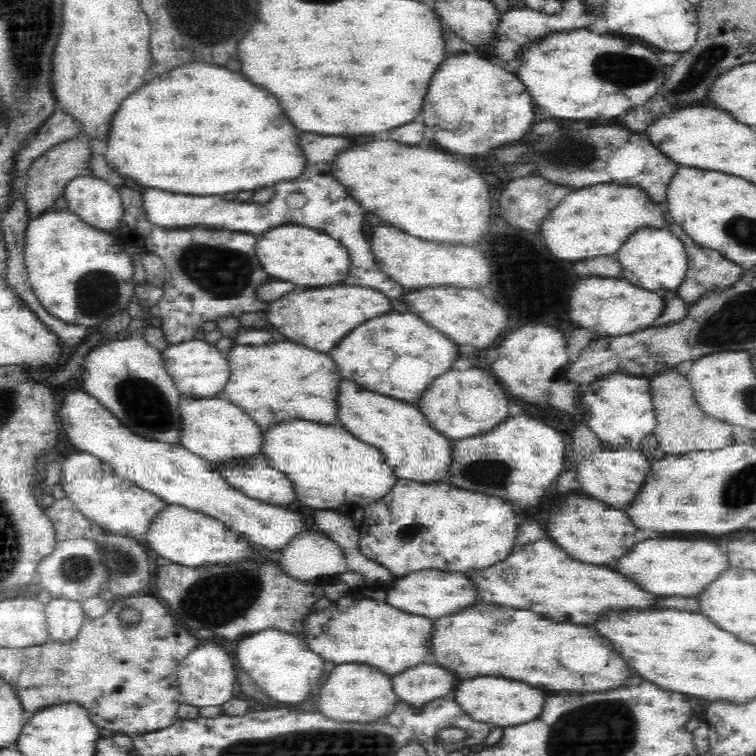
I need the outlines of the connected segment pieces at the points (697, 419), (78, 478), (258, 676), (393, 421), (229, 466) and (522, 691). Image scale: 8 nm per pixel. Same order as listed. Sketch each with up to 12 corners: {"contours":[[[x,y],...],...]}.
{"contours":[[[664,366],[646,379],[666,454],[732,445],[687,376]],[[85,452],[60,486],[92,522],[144,539],[165,502]],[[266,628],[239,666],[276,702],[302,702],[324,662],[300,636]],[[342,380],[336,420],[397,478],[445,479],[449,440],[415,405]],[[262,454],[218,462],[232,489],[283,508],[294,500],[288,479]],[[502,676],[458,680],[449,697],[496,731],[542,712],[538,688]]]}

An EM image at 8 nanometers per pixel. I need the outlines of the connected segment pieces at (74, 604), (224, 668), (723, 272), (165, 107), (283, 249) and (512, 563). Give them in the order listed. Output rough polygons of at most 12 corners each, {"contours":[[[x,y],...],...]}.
{"contours":[[[82,601],[45,605],[49,636],[74,638],[86,620]],[[198,646],[179,664],[185,704],[224,706],[234,665],[220,646]],[[668,213],[665,229],[682,242],[688,264],[678,295],[698,301],[712,286],[726,288],[744,266],[702,248]],[[240,74],[126,96],[103,159],[134,187],[220,196],[298,176],[296,130]],[[310,228],[258,240],[270,276],[302,288],[348,284],[346,246]],[[546,533],[468,572],[476,601],[586,624],[650,594]]]}

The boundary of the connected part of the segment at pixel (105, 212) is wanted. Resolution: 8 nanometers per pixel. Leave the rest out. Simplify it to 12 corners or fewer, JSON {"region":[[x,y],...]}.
{"region":[[90,175],[65,186],[68,209],[107,234],[121,225],[117,186]]}

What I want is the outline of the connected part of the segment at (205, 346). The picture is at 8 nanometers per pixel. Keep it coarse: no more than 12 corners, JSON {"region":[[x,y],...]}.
{"region":[[204,340],[168,344],[161,364],[180,394],[221,395],[226,358]]}

